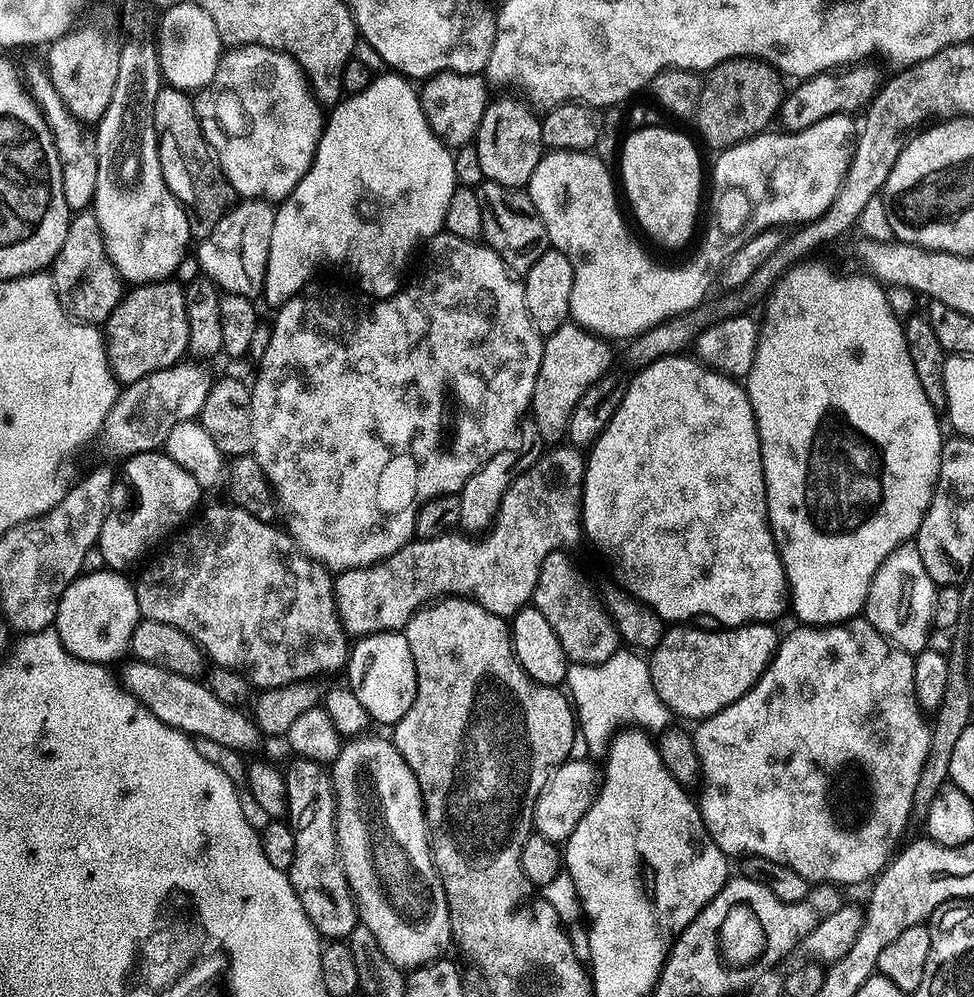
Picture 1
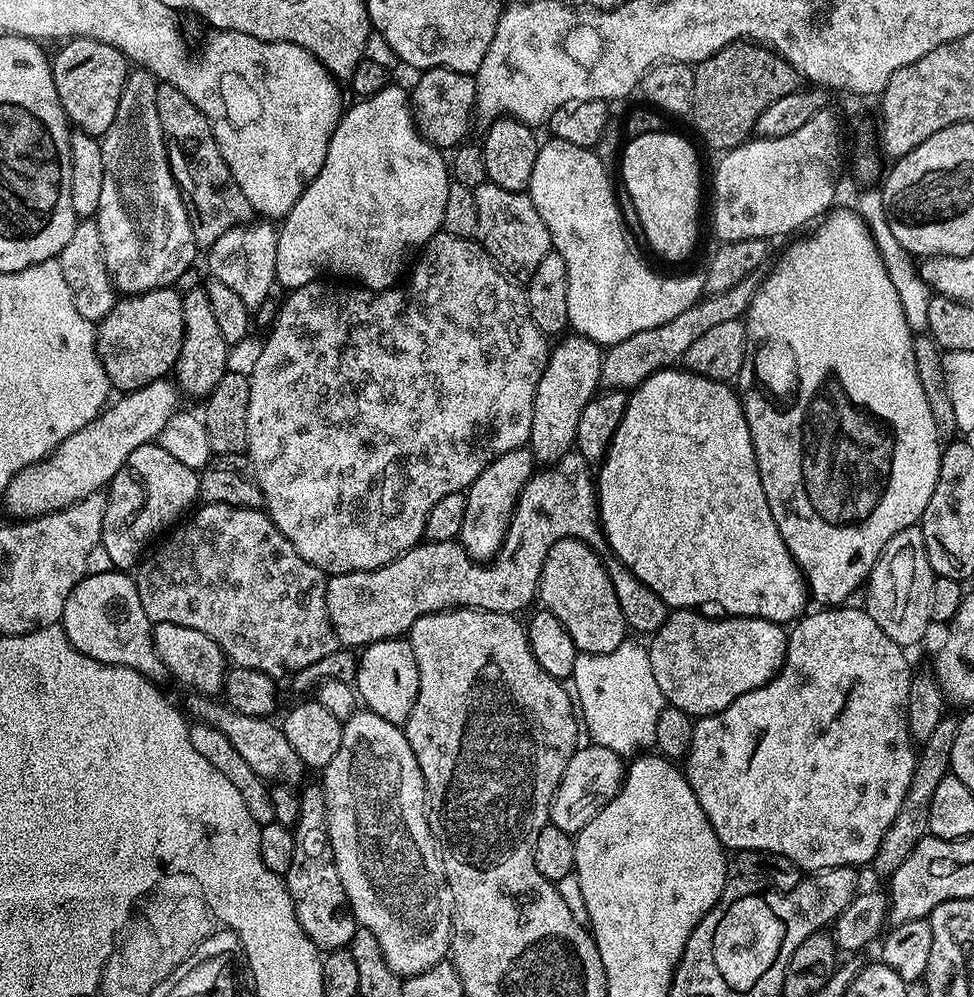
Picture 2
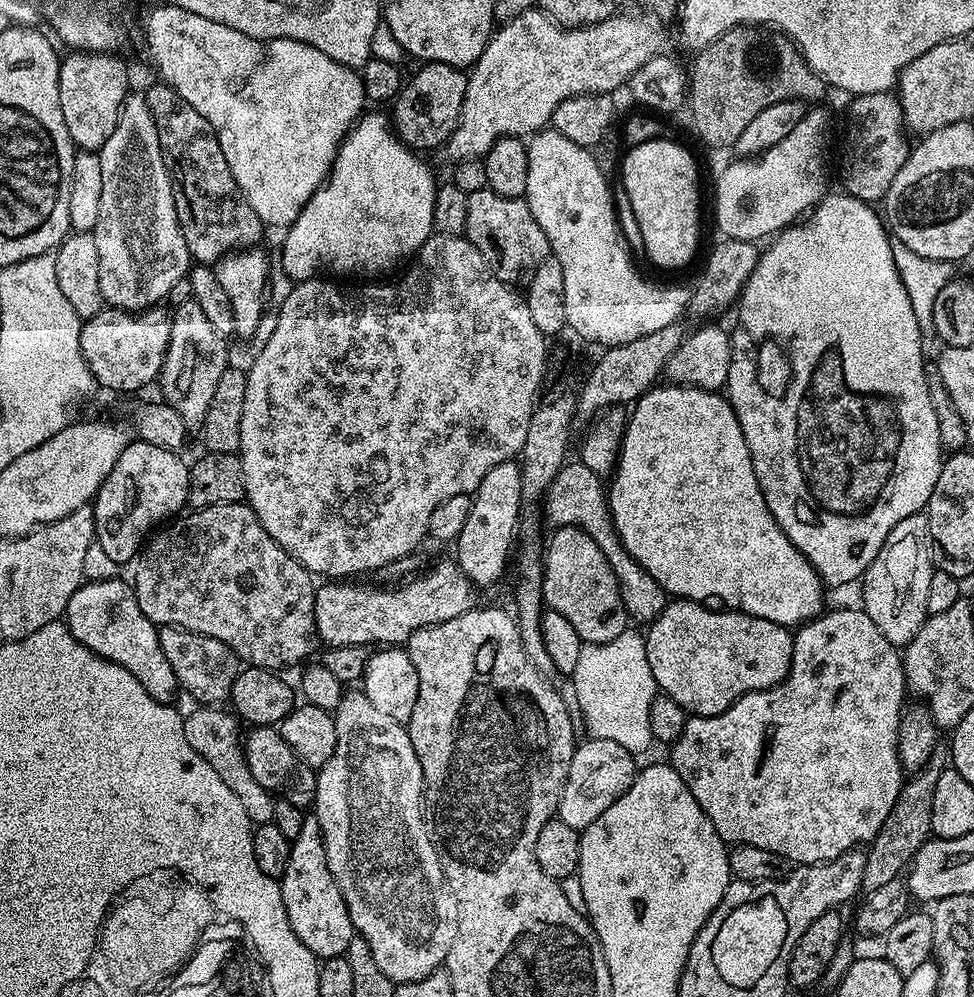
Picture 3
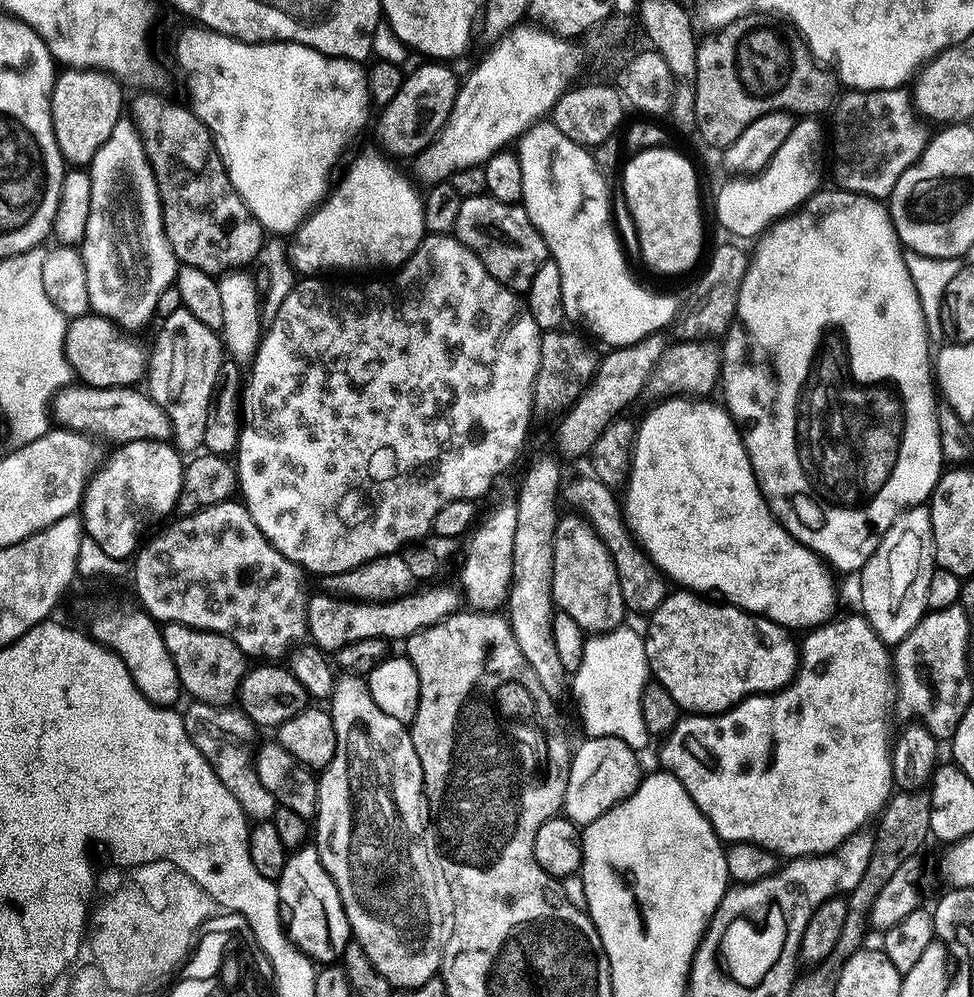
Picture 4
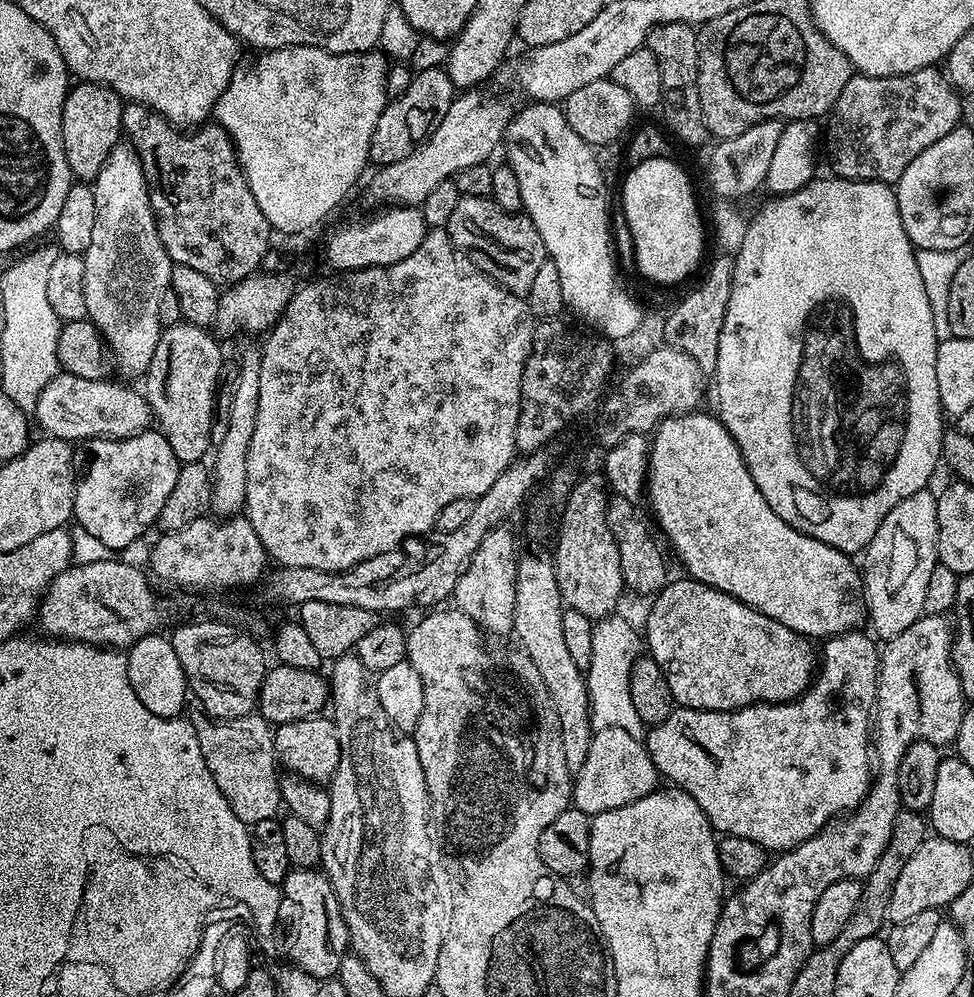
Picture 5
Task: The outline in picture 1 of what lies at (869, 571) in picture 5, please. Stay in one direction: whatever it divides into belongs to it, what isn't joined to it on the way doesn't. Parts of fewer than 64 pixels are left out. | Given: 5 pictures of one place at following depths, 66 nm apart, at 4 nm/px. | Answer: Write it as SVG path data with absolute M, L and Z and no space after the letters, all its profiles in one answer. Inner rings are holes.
M915 543L900 544L882 562L870 582L863 615L892 644L913 654L929 647L928 631L933 631L932 611L937 584L926 574L922 566L922 554L918 554Z

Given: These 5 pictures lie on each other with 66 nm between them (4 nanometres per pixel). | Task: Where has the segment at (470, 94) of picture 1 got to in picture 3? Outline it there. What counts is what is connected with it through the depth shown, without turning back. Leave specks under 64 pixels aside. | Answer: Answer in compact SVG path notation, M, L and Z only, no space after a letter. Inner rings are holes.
M425 63L421 72L416 72L401 88L399 96L396 97L391 105L390 123L399 136L400 141L407 144L413 150L421 150L420 148L436 148L445 145L452 136L453 130L460 117L462 110L462 102L466 98L466 86L468 85L467 75L457 65L454 64L433 64Z

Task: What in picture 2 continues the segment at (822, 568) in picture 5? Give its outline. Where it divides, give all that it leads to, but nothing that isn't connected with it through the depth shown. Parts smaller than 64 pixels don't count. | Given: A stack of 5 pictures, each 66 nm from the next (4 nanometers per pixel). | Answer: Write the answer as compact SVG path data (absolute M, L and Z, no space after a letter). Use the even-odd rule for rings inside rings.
M680 366L663 368L660 372L650 374L646 382L631 389L628 405L618 422L618 430L614 430L608 451L605 452L604 459L599 461L594 483L600 528L604 531L611 555L618 557L632 571L634 578L638 578L650 590L654 590L654 594L658 594L658 598L662 598L662 602L667 604L669 609L696 610L704 606L700 604L717 604L724 611L721 613L728 616L757 616L763 620L772 620L781 626L795 621L805 611L804 603L809 603L810 593L804 573L790 554L786 542L782 542L782 534L778 534L774 514L770 514L770 502L766 502L766 490L762 490L758 474L750 426L746 422L746 414L740 404L737 389L731 383L711 380Z

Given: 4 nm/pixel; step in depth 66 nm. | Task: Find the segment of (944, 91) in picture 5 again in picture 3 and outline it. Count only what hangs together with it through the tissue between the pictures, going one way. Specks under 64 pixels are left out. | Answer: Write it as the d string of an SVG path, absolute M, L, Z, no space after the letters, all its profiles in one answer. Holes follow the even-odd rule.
M891 91L852 96L849 101L844 141L840 144L840 184L844 187L841 189L859 200L880 202L898 170L908 161L910 143L904 137L904 111Z

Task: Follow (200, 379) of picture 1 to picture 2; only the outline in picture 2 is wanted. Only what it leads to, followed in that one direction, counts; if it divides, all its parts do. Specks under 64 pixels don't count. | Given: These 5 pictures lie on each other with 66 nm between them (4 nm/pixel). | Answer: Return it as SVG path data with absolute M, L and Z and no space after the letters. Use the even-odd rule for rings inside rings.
M171 379L155 380L138 390L121 395L120 401L109 403L99 416L61 442L44 460L23 468L12 477L2 500L8 507L9 517L35 518L47 512L57 512L77 504L90 494L107 489L112 479L122 470L126 458L138 446L153 443L162 426L181 407L182 392Z

